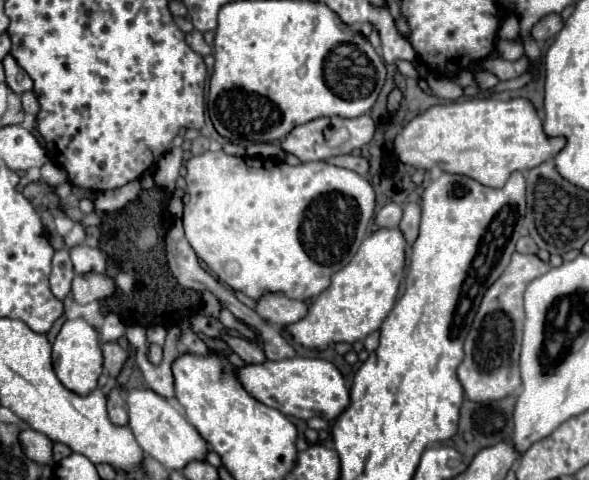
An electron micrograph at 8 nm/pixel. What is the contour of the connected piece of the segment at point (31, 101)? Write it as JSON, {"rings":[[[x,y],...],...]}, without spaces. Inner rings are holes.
{"rings":[[[24,92],[24,94],[22,94],[22,106],[24,106],[26,112],[30,112],[30,114],[34,114],[34,116],[36,116],[38,110],[40,110],[40,104],[38,104],[34,92]]]}

